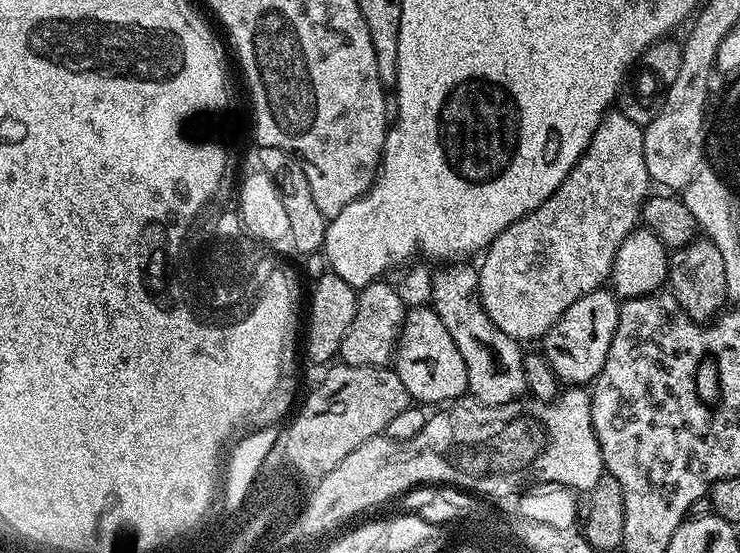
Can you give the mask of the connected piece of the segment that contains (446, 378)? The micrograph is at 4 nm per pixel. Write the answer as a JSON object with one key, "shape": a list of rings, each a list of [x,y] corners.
{"shape":[[[428,306],[407,309],[400,342],[396,345],[394,370],[402,386],[406,386],[409,397],[424,406],[444,406],[461,399],[468,392],[466,362],[462,362],[462,354],[458,354],[458,346],[454,346],[450,330],[442,326],[442,318],[438,318],[438,314]]]}

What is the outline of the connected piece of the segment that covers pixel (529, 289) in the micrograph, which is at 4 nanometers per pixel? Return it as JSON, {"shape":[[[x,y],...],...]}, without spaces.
{"shape":[[[619,110],[609,111],[590,138],[584,155],[578,158],[570,174],[566,174],[562,186],[542,206],[502,230],[483,253],[484,261],[478,264],[480,301],[490,322],[502,334],[510,334],[510,338],[521,342],[543,338],[578,298],[599,289],[611,277],[614,258],[622,242],[637,227],[640,209],[649,195],[644,128],[630,122]]]}

